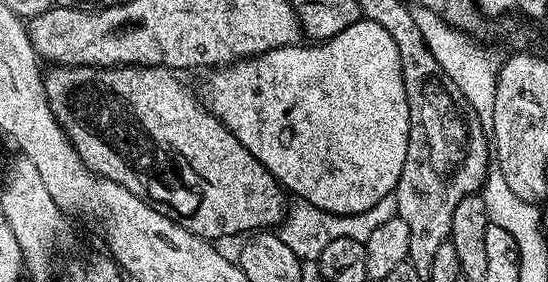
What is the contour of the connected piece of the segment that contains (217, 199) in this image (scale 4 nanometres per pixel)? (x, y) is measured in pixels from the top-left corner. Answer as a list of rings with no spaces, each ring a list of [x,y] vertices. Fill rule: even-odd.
[[[54,66],[45,73],[44,79],[46,81],[46,97],[50,103],[50,108],[86,165],[99,176],[124,186],[124,190],[132,190],[132,194],[136,194],[136,198],[148,202],[148,206],[152,206],[152,210],[172,217],[180,226],[184,226],[184,230],[196,234],[201,240],[219,242],[218,240],[224,239],[225,236],[238,236],[241,232],[250,234],[255,230],[266,230],[271,226],[281,225],[287,212],[288,196],[282,185],[278,183],[278,179],[260,161],[252,158],[252,154],[248,154],[246,147],[214,117],[213,112],[207,110],[203,105],[202,109],[194,101],[193,94],[174,76],[177,75],[165,66],[123,66],[121,68],[64,68]]]

